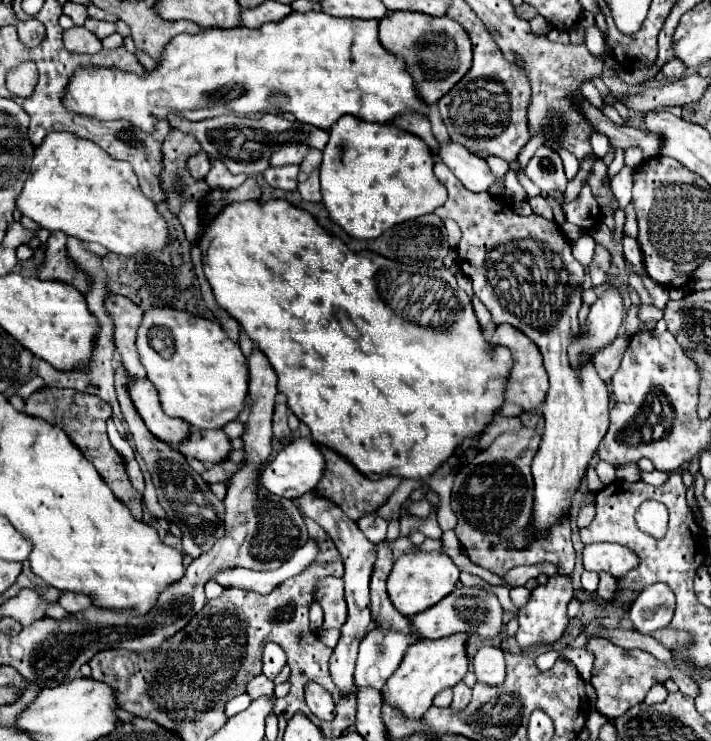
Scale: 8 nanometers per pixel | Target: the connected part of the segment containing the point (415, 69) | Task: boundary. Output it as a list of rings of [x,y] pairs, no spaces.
[[[392,12],[392,16],[384,16],[384,20],[380,20],[378,26],[378,36],[382,46],[392,52],[394,56],[400,56],[406,60],[406,68],[410,72],[410,76],[414,78],[414,86],[418,96],[424,100],[424,104],[436,104],[468,70],[472,64],[472,44],[470,38],[466,34],[466,30],[450,20],[448,16],[424,16],[422,12]]]

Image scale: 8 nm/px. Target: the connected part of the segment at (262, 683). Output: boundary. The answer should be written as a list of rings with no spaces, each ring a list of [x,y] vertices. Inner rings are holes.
[[[260,674],[260,676],[256,676],[256,678],[252,678],[250,682],[248,682],[248,688],[246,688],[246,692],[248,692],[248,696],[250,698],[258,698],[258,696],[262,696],[262,694],[266,694],[266,696],[272,696],[274,694],[275,684],[272,680],[268,680],[264,674]]]

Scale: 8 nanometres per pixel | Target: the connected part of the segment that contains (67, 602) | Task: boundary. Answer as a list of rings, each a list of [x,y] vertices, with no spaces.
[[[64,592],[58,602],[68,612],[82,612],[84,608],[92,606],[92,596],[84,596],[84,594],[76,594],[76,592]]]

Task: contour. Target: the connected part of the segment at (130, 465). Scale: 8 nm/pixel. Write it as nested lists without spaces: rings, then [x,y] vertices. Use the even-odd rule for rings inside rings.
[[[136,460],[126,462],[126,472],[128,472],[128,476],[130,476],[132,484],[136,486],[136,490],[142,490],[142,472],[140,472],[140,468],[138,468],[138,462],[136,462]]]

